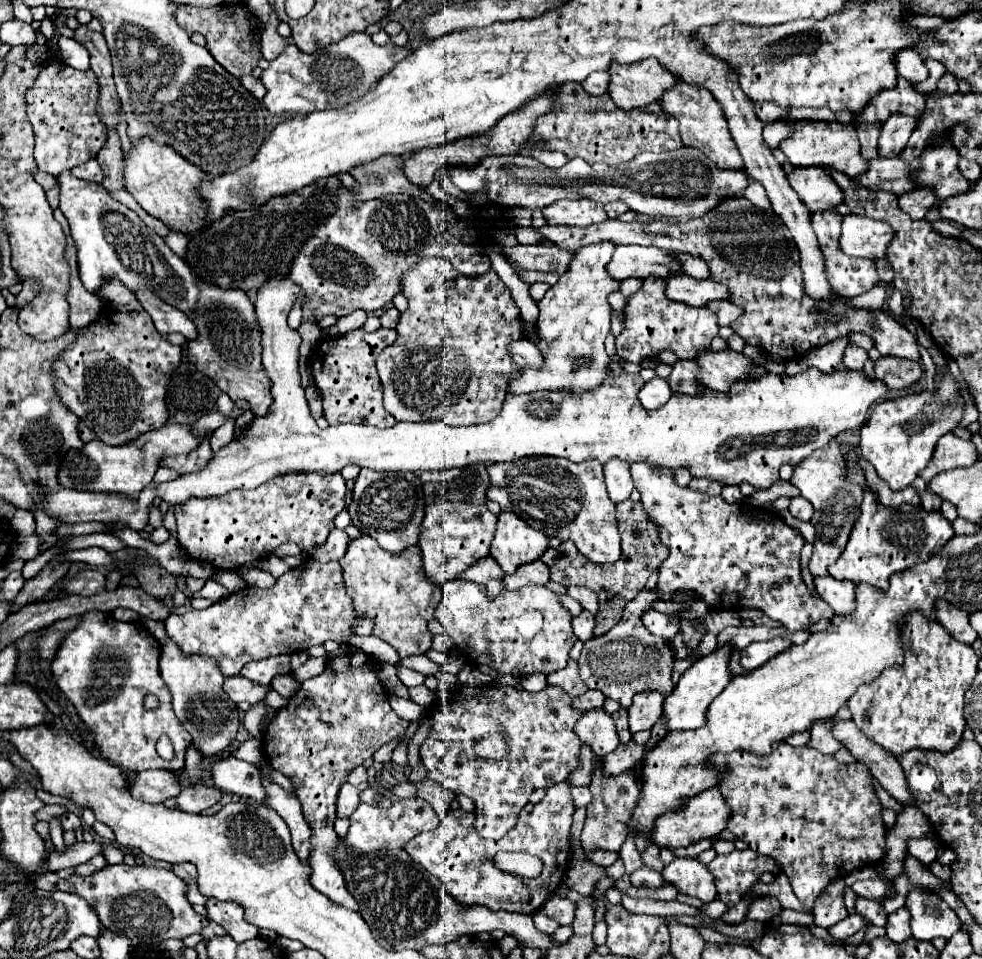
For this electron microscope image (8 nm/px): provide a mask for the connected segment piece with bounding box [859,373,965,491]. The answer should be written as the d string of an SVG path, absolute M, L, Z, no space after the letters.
M943 373L935 393L917 393L877 403L867 423L861 429L861 451L877 469L877 475L889 483L893 491L909 487L917 473L927 467L941 435L951 433L961 425L965 401L959 393L961 381L951 373Z

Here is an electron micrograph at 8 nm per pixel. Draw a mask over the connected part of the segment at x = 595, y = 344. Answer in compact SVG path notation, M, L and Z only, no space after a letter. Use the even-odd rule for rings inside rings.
M601 241L595 245L587 245L581 247L573 253L573 259L569 263L569 269L561 275L561 279L547 291L545 299L541 299L539 303L539 321L537 321L537 329L541 335L541 343L537 345L545 357L545 363L541 369L523 369L521 377L515 379L513 383L509 383L507 391L509 393L531 393L531 391L551 391L551 389L571 389L571 391L589 391L597 385L603 383L603 379L607 377L607 365L611 365L611 357L605 353L605 337L611 331L611 305L607 301L607 297L615 291L619 291L621 281L615 281L609 273L607 273L607 263L611 261L613 249L617 245L613 241ZM577 357L589 357L591 363L587 367L577 367L575 359Z

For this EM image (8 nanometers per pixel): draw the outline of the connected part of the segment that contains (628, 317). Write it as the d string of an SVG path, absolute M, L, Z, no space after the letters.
M647 277L643 287L627 301L623 331L615 339L615 347L617 355L631 363L641 363L643 359L651 359L661 351L673 351L679 359L695 359L701 351L711 347L711 339L717 335L717 329L717 315L713 315L713 311L667 299L665 279Z

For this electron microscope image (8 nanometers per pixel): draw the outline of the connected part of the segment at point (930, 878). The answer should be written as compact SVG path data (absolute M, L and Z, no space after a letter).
M907 855L905 863L903 863L903 873L895 879L897 883L897 895L889 901L883 903L887 913L895 913L899 907L905 905L907 895L915 889L915 887L925 887L925 889L939 889L939 887L947 887L951 889L951 883L945 883L941 879L937 879L935 875L931 875L931 871L921 865L915 857Z

